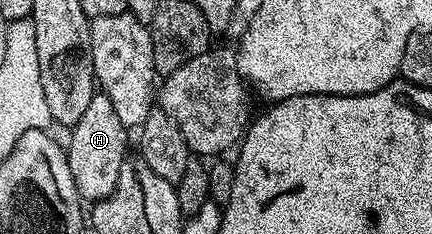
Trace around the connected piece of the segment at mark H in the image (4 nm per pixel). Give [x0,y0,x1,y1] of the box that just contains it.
[65,93,129,205]

